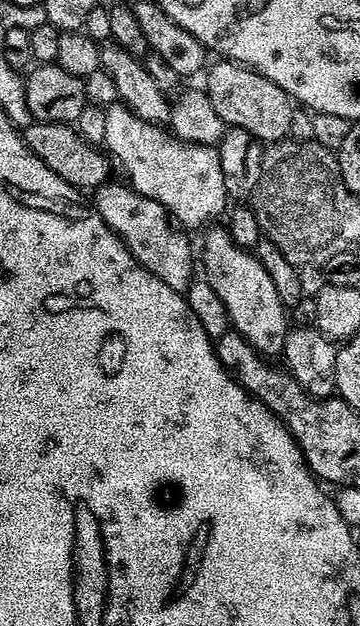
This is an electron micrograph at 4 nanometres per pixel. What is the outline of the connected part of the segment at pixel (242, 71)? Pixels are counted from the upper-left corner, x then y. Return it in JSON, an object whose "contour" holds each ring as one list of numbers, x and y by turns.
{"contour":[[217,60,204,75,203,89,208,94,215,112,225,121,226,127,238,126,262,144,280,142,290,137,293,130,294,103,289,94,267,76,250,70,240,62]]}

